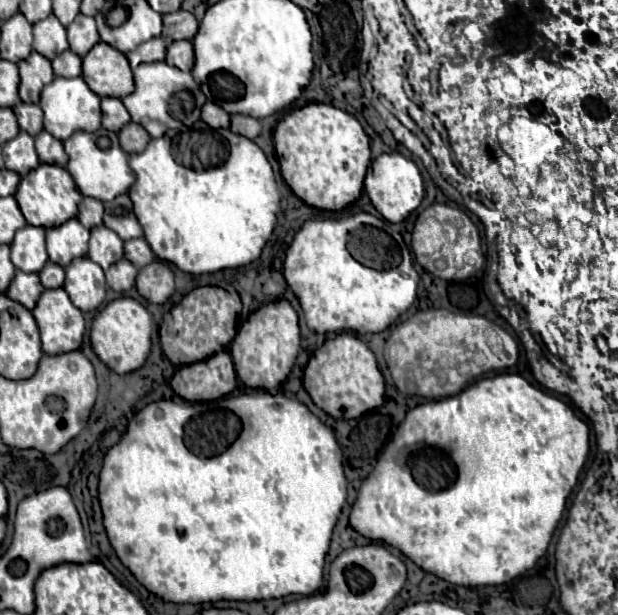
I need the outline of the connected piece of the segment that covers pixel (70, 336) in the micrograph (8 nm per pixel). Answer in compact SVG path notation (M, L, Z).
M63 288L45 290L33 308L41 332L41 350L45 354L63 354L81 348L85 320Z

